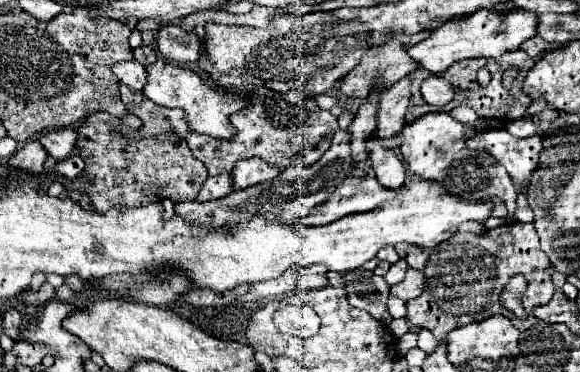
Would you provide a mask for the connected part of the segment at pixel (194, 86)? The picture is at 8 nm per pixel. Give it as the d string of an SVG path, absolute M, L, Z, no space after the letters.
M160 58L156 64L150 64L146 72L148 72L148 84L142 90L144 96L160 106L184 110L186 124L188 128L192 128L192 132L206 134L216 140L230 140L236 134L234 126L230 124L230 116L248 106L248 100L244 100L240 94L208 88L206 82L196 72L182 68L178 64L172 64L164 58Z

